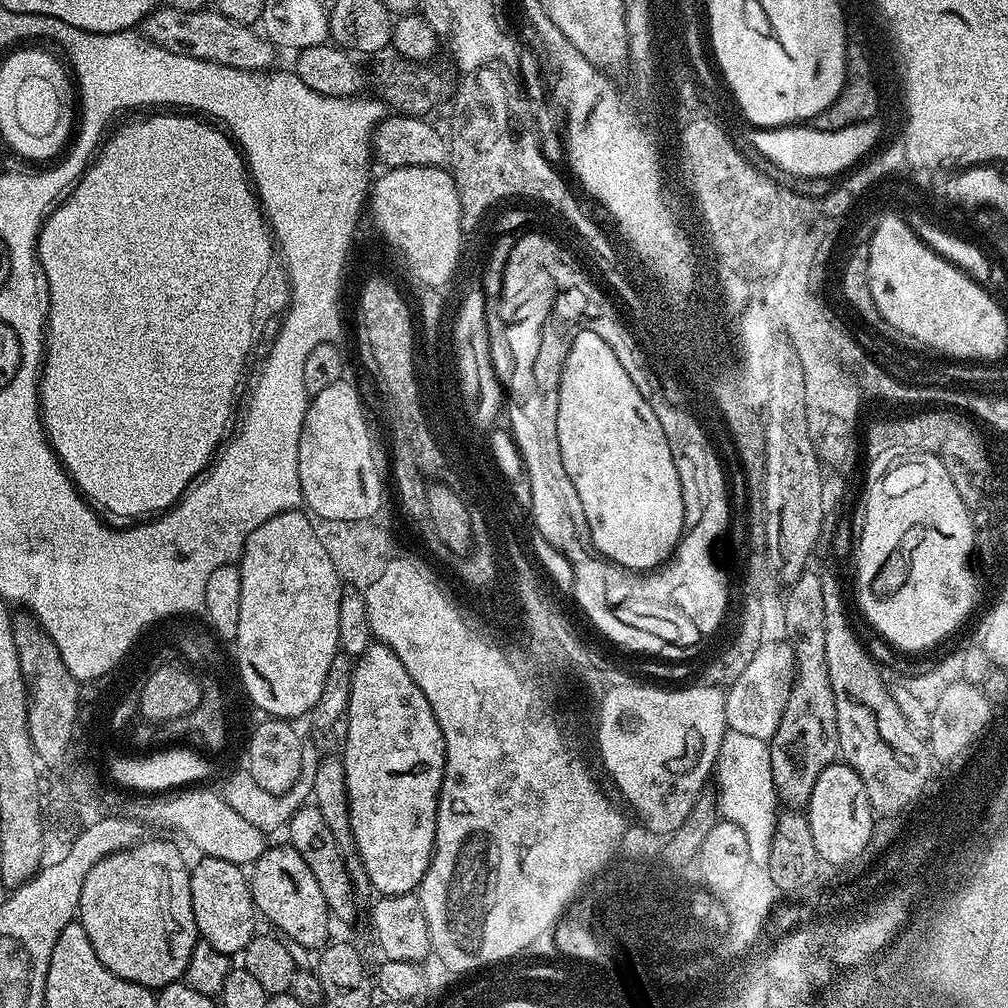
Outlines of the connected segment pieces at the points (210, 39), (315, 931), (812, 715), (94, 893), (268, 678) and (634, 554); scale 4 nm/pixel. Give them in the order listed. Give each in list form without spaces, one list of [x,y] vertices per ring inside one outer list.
[[[164,4],[154,8],[151,14],[144,21],[141,21],[140,30],[148,40],[158,46],[162,46],[164,50],[170,50],[171,53],[182,54],[186,57],[194,57],[204,61],[212,61],[215,64],[228,65],[234,69],[264,72],[274,66],[272,64],[276,55],[278,55],[275,45],[269,43],[267,37],[264,37],[261,33],[257,32],[256,34],[254,32],[256,30],[253,27],[236,23],[212,8],[186,12]]]
[[[291,846],[283,847],[265,848],[255,864],[251,865],[252,900],[256,904],[257,913],[263,919],[265,916],[277,928],[275,931],[281,937],[287,938],[293,945],[301,944],[304,948],[319,949],[329,939],[330,913],[326,898],[322,898],[322,889],[318,887],[314,874],[310,874],[310,866],[302,862],[302,854],[298,854],[298,850]]]
[[[812,570],[805,571],[804,575],[800,576],[787,589],[788,597],[784,600],[784,632],[786,643],[792,647],[792,653],[796,659],[796,676],[792,679],[792,689],[790,696],[786,702],[786,706],[782,710],[782,718],[778,722],[778,730],[774,730],[771,740],[768,741],[768,749],[770,750],[770,770],[774,770],[774,786],[776,787],[776,795],[781,805],[789,804],[792,808],[803,809],[808,803],[810,794],[814,790],[814,782],[818,782],[818,774],[822,774],[822,770],[826,770],[826,766],[830,766],[837,759],[839,753],[839,738],[838,738],[838,714],[835,712],[835,696],[834,690],[831,689],[830,673],[826,664],[826,649],[825,649],[825,619],[823,617],[822,604],[822,582],[817,573],[812,573]]]
[[[141,839],[139,844],[125,851],[111,852],[93,866],[90,874],[86,874],[78,905],[78,923],[82,930],[86,930],[94,954],[98,954],[98,962],[102,962],[106,970],[118,974],[118,978],[126,978],[126,982],[159,990],[183,977],[190,954],[198,942],[198,933],[191,905],[186,902],[176,904],[172,897],[176,888],[186,890],[190,886],[190,868],[187,863],[184,865],[181,845],[171,844],[168,840],[148,839]]]
[[[300,510],[283,512],[258,526],[246,538],[244,553],[238,561],[242,582],[242,607],[238,613],[238,634],[234,650],[243,664],[244,677],[239,683],[258,707],[272,718],[307,717],[322,695],[326,674],[336,652],[338,642],[338,602],[342,591],[342,577],[326,554],[321,540],[309,527]]]
[[[594,335],[583,337],[577,349],[568,357],[568,369],[562,377],[562,402],[564,407],[560,413],[560,444],[564,444],[564,464],[568,464],[568,472],[572,472],[572,480],[576,480],[576,488],[580,488],[580,496],[584,500],[584,510],[588,511],[588,520],[592,520],[592,532],[596,532],[596,544],[607,551],[608,556],[616,556],[616,560],[624,560],[624,564],[636,564],[636,568],[644,568],[644,564],[656,563],[665,554],[665,546],[673,541],[674,530],[680,519],[680,492],[676,489],[676,470],[672,470],[672,455],[663,446],[664,434],[657,421],[657,415],[642,396],[638,383],[632,380],[630,373],[624,369],[620,361],[620,352],[610,350],[607,339],[597,341]]]

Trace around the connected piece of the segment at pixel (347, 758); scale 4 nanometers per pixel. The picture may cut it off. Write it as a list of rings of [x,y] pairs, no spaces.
[[[373,642],[354,663],[353,682],[350,683],[348,725],[342,751],[344,751],[342,759],[346,770],[352,840],[356,843],[360,861],[370,878],[373,889],[380,896],[397,896],[407,892],[416,892],[432,861],[432,847],[436,845],[436,811],[440,801],[440,787],[444,781],[444,739],[442,738],[442,730],[430,710],[430,702],[426,702],[426,694],[422,694],[422,690],[418,690],[414,678],[410,678],[410,674],[406,674],[406,666],[402,666],[402,662],[398,662],[398,654],[394,654],[394,650],[390,650],[390,646]]]

